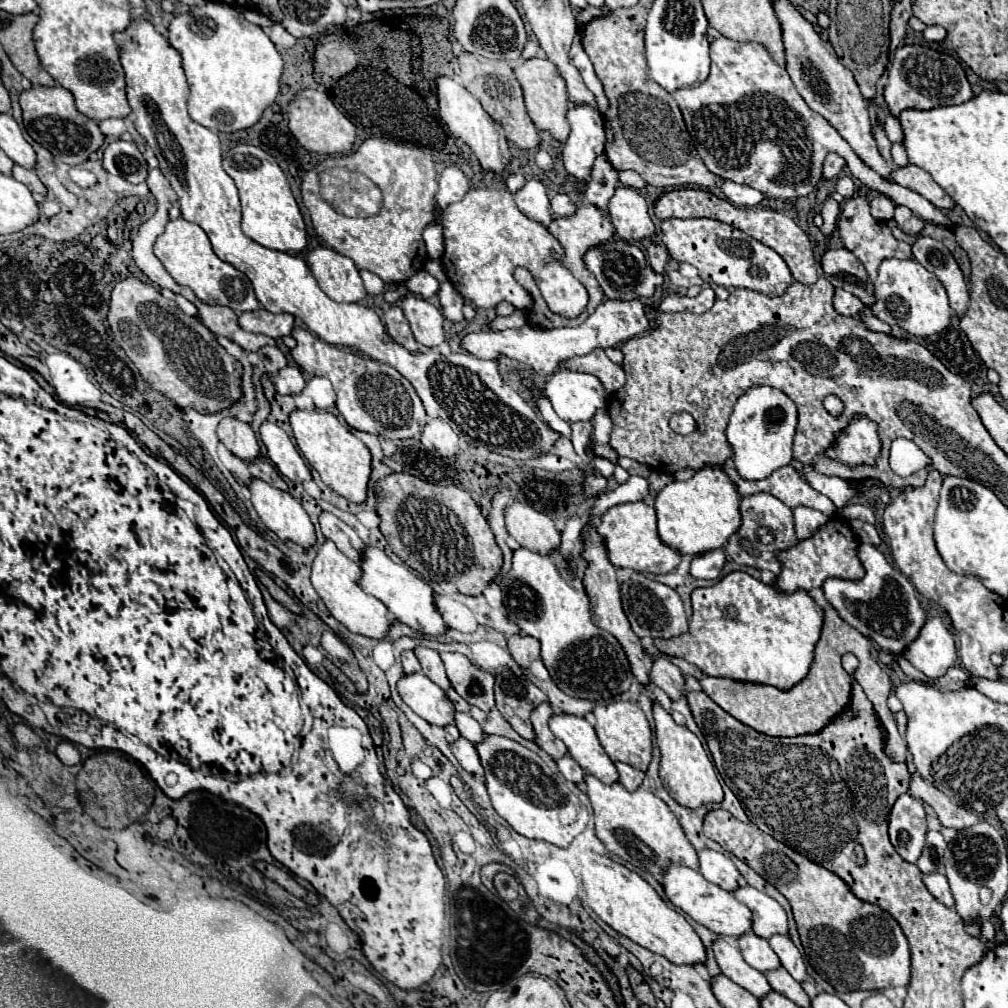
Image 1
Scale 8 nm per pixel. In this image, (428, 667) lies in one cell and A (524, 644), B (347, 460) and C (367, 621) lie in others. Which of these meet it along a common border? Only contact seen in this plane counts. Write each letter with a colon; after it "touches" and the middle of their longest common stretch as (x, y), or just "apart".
A: apart
B: apart
C: apart

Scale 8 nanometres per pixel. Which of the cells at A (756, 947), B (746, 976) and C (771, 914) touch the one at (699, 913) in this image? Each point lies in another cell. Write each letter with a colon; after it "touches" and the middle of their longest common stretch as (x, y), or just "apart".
A: touches (744, 933)
B: touches (728, 935)
C: touches (746, 906)

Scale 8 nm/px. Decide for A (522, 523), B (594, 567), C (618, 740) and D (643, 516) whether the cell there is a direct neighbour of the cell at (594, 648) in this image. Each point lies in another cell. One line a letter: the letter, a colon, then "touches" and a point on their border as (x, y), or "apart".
A: touches (547, 552)
B: touches (590, 608)
C: touches (617, 696)
D: touches (620, 503)

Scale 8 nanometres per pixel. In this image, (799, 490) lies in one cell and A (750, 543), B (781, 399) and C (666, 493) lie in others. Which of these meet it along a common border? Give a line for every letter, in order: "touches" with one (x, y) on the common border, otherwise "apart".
A: touches (771, 495)
B: touches (768, 475)
C: touches (737, 491)

